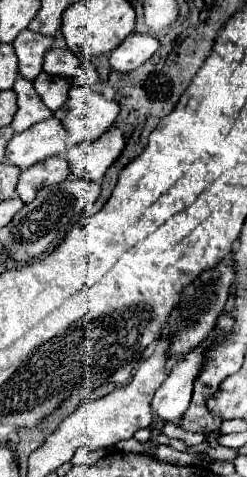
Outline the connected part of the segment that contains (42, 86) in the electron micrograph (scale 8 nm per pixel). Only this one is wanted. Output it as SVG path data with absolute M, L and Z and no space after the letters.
M40 73L36 77L36 81L34 81L34 87L36 87L40 99L44 101L44 105L50 111L58 111L66 103L66 99L68 99L70 83L66 79L62 79L62 77Z

